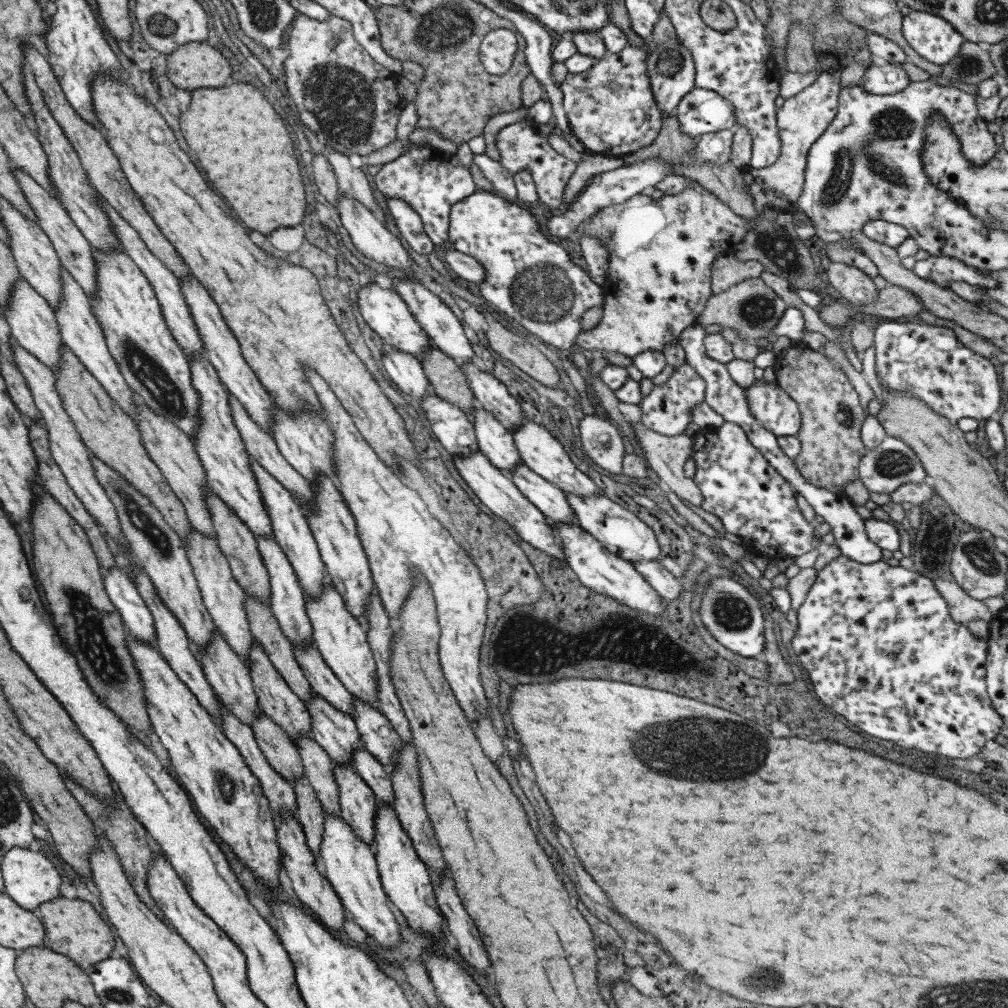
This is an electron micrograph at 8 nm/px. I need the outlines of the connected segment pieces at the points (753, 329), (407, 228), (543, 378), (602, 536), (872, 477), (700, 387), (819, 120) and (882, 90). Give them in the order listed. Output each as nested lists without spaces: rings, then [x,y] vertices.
[[[761,277],[742,279],[730,285],[725,291],[713,294],[702,309],[697,323],[708,326],[720,324],[723,328],[734,328],[738,338],[745,341],[756,341],[769,336],[770,331],[777,327],[788,306],[774,290],[762,281]]]
[[[388,197],[386,204],[388,205],[388,212],[394,218],[398,232],[404,236],[404,240],[408,242],[410,248],[413,248],[418,254],[429,255],[434,252],[435,244],[426,234],[418,213],[401,198]]]
[[[489,312],[482,314],[489,326],[486,334],[489,344],[500,356],[510,360],[514,366],[518,366],[522,372],[544,386],[557,388],[560,376],[552,362],[540,350],[528,343],[526,338],[506,329]]]
[[[565,493],[565,497],[568,504],[571,505],[574,515],[578,518],[578,525],[612,554],[632,563],[641,560],[654,561],[660,556],[660,546],[654,538],[654,532],[626,508],[618,506],[616,502],[608,500],[606,496],[579,497],[575,494]]]
[[[886,436],[875,449],[868,450],[859,464],[859,479],[862,484],[870,492],[878,494],[890,495],[902,484],[924,481],[926,475],[918,455],[905,442],[893,436]]]
[[[688,361],[677,369],[673,369],[670,378],[660,386],[655,386],[651,392],[641,400],[641,422],[648,430],[653,430],[664,436],[676,436],[684,433],[686,426],[693,422],[691,410],[705,400],[705,380],[690,366]]]
[[[824,71],[816,81],[804,88],[802,93],[786,99],[782,107],[776,110],[777,127],[781,140],[781,157],[767,169],[755,170],[746,165],[742,168],[742,179],[754,197],[757,214],[763,214],[766,208],[779,208],[779,211],[793,211],[800,198],[805,182],[805,170],[809,148],[824,134],[836,115],[840,94],[840,76],[842,71]]]
[[[889,63],[886,66],[872,65],[863,74],[861,87],[870,94],[885,96],[902,92],[911,82],[899,64]]]

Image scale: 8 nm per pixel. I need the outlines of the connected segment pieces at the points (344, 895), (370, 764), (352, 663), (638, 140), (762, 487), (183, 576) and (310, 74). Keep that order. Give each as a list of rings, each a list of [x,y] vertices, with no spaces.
[[[341,815],[325,816],[319,857],[323,862],[323,875],[329,880],[333,889],[341,898],[341,903],[344,908],[351,912],[352,920],[372,936],[380,946],[384,948],[396,948],[400,940],[398,924],[396,923],[396,917],[394,917],[392,910],[388,907],[388,897],[381,883],[373,847],[365,843],[362,839],[359,839],[351,827],[351,824],[346,822],[346,819]]]
[[[362,746],[353,752],[353,767],[374,791],[378,802],[394,806],[390,772],[366,747]]]
[[[330,582],[319,597],[305,597],[305,609],[312,625],[313,642],[328,668],[354,698],[370,703],[379,710],[377,680],[375,680],[376,662],[370,650],[367,629],[363,622],[346,608],[342,595]]]
[[[649,38],[642,47],[626,47],[616,54],[608,53],[598,60],[590,70],[580,74],[568,74],[560,88],[564,96],[564,113],[573,133],[586,150],[601,153],[605,156],[620,157],[629,152],[636,152],[650,146],[659,135],[662,114],[655,105],[651,84],[647,75],[648,52],[655,48],[655,43]]]
[[[725,422],[716,428],[701,429],[693,437],[693,454],[696,472],[693,481],[703,494],[702,510],[718,516],[726,533],[735,534],[762,552],[766,557],[799,557],[814,549],[822,550],[822,538],[815,537],[815,526],[809,524],[796,503],[794,488],[785,478],[753,447],[746,431],[733,422]]]
[[[89,450],[89,457],[94,469],[94,474],[106,496],[114,503],[120,521],[120,531],[124,534],[126,543],[134,553],[141,567],[152,582],[158,596],[162,599],[171,613],[182,623],[187,637],[191,640],[194,652],[197,655],[206,653],[210,646],[213,630],[216,628],[211,614],[204,606],[193,568],[186,555],[186,548],[182,544],[178,533],[174,532],[162,518],[160,510],[151,503],[134,485],[111,466],[101,461]]]
[[[298,14],[290,27],[290,38],[286,40],[287,56],[283,69],[288,94],[298,106],[300,120],[308,124],[310,130],[324,134],[327,145],[334,150],[348,156],[352,153],[364,156],[395,141],[395,130],[407,104],[396,90],[397,74],[376,63],[358,45],[352,32],[352,25],[345,18],[330,15],[326,20],[319,21]]]

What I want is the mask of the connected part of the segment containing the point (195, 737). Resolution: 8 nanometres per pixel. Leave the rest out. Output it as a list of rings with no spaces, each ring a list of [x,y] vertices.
[[[136,637],[127,643],[143,684],[151,728],[168,751],[168,763],[174,766],[185,792],[217,835],[252,869],[254,876],[260,878],[266,888],[278,888],[281,852],[277,843],[277,821],[260,781],[234,743],[157,648]]]

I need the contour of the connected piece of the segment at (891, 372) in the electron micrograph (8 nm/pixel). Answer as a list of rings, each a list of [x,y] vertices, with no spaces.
[[[884,320],[881,325],[875,327],[873,346],[876,353],[875,372],[886,390],[912,393],[915,397],[922,399],[931,409],[954,422],[966,417],[974,417],[980,422],[996,417],[996,412],[1002,402],[999,370],[990,359],[962,345],[952,329],[923,323],[919,320],[915,323]]]

